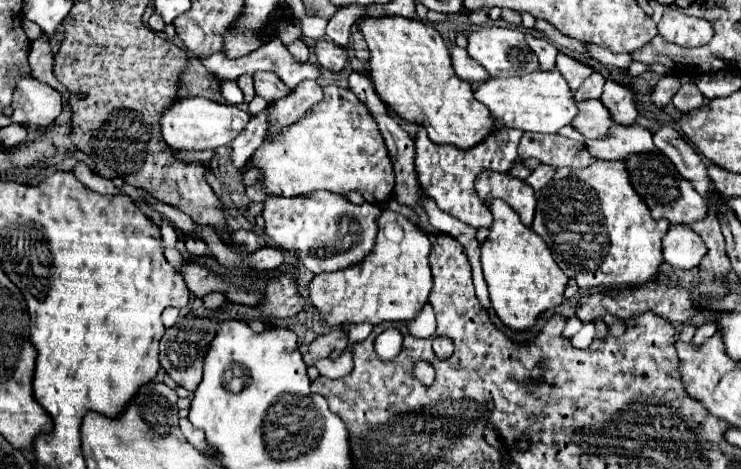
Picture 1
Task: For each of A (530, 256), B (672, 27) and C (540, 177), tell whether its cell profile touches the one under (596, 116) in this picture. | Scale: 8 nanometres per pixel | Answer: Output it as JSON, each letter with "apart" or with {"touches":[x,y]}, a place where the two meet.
{"A":"apart","B":"apart","C":"apart"}

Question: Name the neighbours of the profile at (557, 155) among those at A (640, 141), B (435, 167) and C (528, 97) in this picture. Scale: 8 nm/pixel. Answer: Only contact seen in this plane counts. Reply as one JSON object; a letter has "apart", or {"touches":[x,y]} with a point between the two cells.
{"A":{"touches":[589,150]},"B":{"touches":[518,144]},"C":{"touches":[540,132]}}

